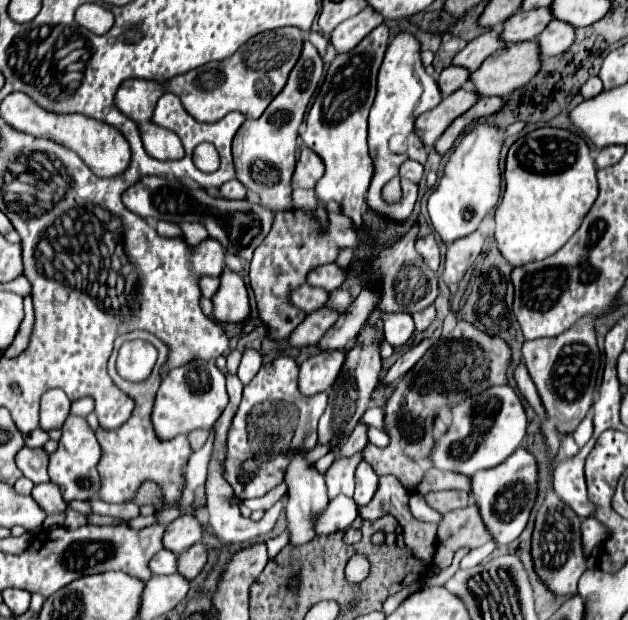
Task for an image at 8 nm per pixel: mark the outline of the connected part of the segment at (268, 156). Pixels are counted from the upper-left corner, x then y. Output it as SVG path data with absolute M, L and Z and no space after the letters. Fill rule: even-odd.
M303 34L303 50L297 66L291 70L285 88L275 96L267 110L257 120L245 120L233 138L233 160L237 180L251 192L259 194L261 202L273 212L291 208L291 176L295 172L295 150L297 150L297 128L303 122L307 104L317 88L323 72L323 60L317 48Z

